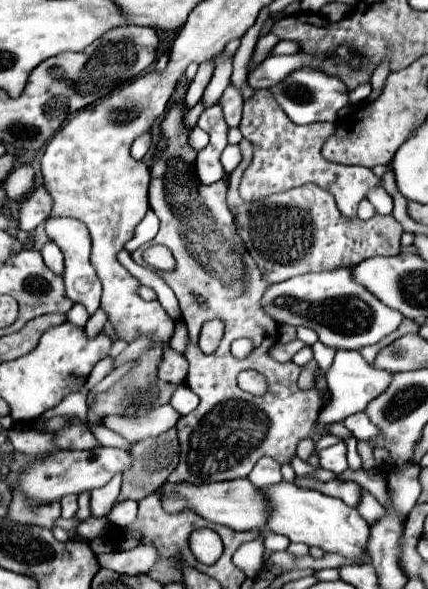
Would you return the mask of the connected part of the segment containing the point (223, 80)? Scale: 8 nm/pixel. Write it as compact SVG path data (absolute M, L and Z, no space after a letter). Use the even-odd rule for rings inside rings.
M227 59L225 63L219 63L215 67L215 73L213 73L213 79L211 83L207 85L205 93L203 93L203 99L205 99L205 105L211 107L215 103L215 99L219 99L225 91L225 87L231 83L231 71L233 71L233 63Z

